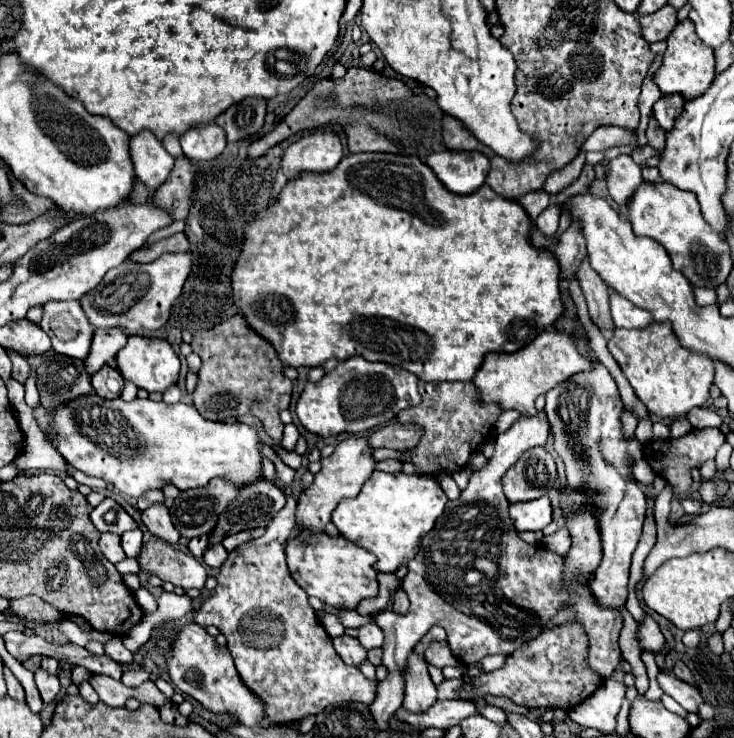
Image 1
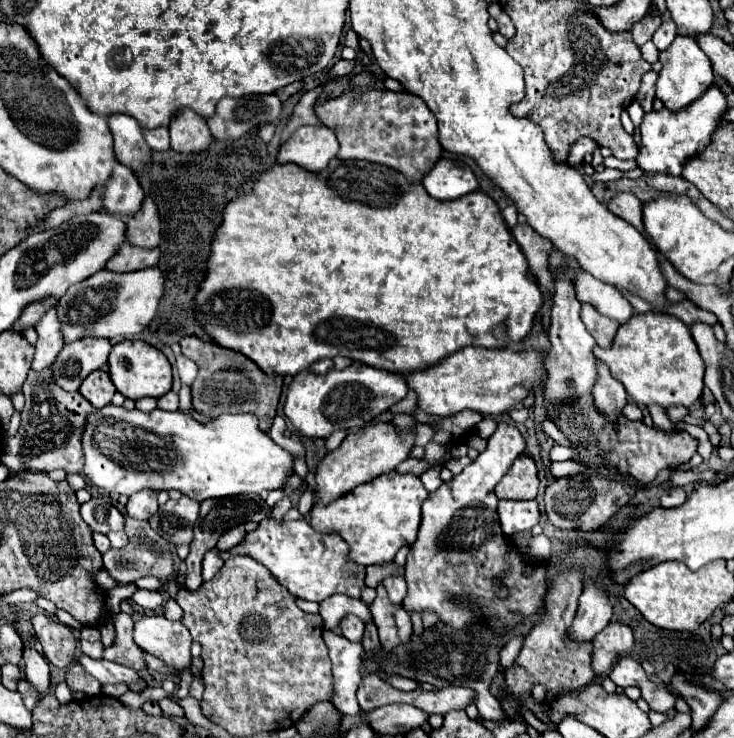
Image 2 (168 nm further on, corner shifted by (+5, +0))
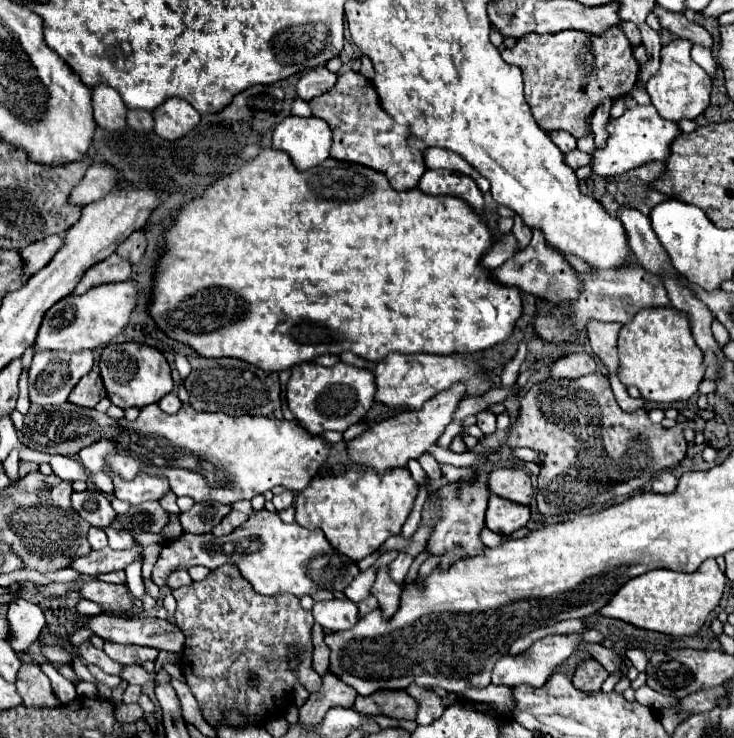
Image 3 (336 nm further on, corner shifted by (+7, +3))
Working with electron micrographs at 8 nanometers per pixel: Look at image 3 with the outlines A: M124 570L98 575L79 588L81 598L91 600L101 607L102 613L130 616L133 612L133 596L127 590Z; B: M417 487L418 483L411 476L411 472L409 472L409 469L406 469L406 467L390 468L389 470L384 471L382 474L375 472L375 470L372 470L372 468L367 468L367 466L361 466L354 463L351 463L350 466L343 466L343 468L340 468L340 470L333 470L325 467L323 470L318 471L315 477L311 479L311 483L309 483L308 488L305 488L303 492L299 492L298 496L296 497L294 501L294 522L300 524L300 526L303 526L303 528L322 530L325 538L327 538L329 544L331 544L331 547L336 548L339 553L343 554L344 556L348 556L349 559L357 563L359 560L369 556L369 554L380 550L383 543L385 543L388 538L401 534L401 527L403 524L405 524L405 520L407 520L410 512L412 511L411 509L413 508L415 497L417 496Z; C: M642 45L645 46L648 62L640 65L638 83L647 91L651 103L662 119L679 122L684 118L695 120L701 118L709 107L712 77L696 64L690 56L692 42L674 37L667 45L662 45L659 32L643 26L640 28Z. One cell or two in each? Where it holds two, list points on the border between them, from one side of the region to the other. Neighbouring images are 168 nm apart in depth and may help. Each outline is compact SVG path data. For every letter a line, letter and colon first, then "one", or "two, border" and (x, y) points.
A: two, border (96, 578), (108, 583), (124, 584)
B: one
C: two, border (662, 45), (659, 51), (659, 66), (645, 81), (645, 88)

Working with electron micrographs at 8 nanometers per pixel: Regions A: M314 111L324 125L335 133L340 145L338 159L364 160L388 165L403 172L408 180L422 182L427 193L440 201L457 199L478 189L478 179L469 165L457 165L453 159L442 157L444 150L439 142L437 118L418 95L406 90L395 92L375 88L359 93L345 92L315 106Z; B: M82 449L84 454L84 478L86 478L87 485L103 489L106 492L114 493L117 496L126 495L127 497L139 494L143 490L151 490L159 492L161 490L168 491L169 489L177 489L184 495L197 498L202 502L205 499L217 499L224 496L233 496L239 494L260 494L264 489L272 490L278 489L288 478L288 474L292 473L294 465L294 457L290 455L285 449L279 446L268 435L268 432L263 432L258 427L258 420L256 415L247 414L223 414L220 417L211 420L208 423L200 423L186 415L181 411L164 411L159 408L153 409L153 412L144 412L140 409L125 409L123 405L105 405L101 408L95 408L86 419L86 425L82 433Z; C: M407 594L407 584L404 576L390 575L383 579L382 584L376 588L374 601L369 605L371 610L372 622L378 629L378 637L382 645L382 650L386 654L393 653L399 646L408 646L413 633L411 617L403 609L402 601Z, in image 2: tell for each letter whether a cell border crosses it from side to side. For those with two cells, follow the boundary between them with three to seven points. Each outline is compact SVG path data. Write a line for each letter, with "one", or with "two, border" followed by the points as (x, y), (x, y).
A: two, border (441, 155), (422, 175), (422, 181)
B: one
C: two, border (381, 584), (384, 586), (387, 597), (396, 605), (401, 605)

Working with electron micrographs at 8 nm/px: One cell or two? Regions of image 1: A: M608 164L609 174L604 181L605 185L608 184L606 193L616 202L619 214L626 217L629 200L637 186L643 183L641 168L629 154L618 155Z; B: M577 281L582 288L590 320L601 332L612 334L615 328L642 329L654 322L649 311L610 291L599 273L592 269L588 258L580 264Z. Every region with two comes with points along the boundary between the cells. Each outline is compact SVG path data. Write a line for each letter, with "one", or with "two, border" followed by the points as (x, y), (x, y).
A: one
B: two, border (610, 291), (608, 294), (609, 313), (615, 327)

